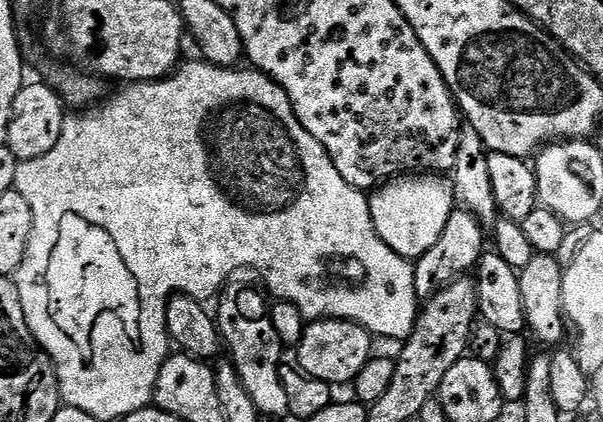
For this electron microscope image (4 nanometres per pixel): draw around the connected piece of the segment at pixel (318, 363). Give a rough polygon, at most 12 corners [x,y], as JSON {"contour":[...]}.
{"contour":[[312,320],[297,367],[331,386],[353,385],[375,337],[351,320]]}

